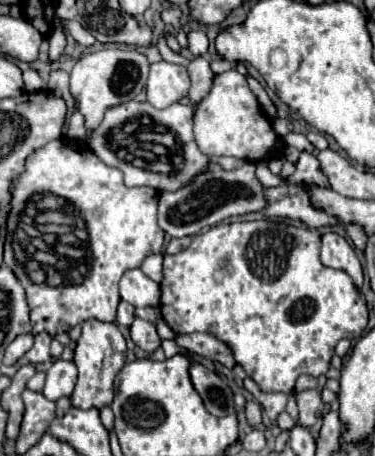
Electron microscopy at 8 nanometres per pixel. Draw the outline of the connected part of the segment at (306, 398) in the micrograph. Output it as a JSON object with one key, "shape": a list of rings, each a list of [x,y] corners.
{"shape":[[[321,376],[317,380],[317,386],[311,388],[311,390],[301,390],[297,392],[295,390],[295,400],[297,400],[297,406],[299,406],[299,422],[303,426],[313,426],[321,414],[323,414],[323,400],[321,400],[321,390],[325,388],[325,376]]]}

